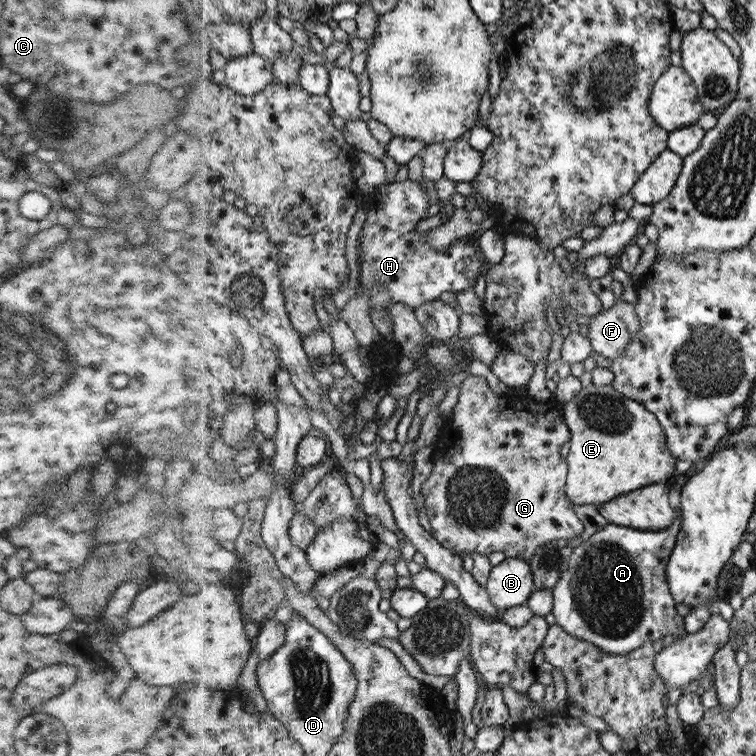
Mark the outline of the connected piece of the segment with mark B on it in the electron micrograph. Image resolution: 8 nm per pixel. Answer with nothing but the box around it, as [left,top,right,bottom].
[485,557,535,613]

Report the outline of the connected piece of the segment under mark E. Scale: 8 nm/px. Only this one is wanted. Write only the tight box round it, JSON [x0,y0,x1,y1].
[563,383,676,505]

